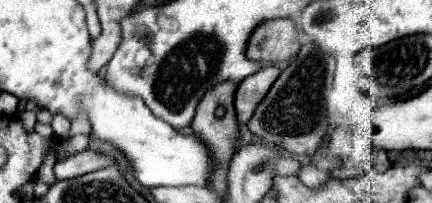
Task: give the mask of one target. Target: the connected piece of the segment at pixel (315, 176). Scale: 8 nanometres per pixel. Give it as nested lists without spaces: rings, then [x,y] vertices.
[[[304,165],[304,167],[300,167],[300,171],[298,171],[298,179],[300,179],[304,185],[308,185],[308,187],[320,187],[322,183],[328,181],[328,173],[316,169],[314,165]]]

